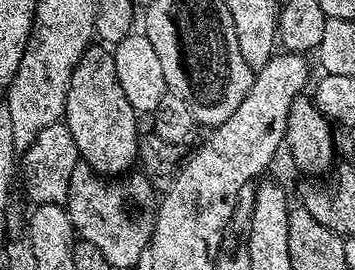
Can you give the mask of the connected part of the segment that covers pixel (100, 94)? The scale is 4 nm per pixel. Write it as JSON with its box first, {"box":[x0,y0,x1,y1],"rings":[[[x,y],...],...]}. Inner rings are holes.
{"box":[64,44,138,179],"rings":[[[91,44],[84,51],[72,83],[68,87],[64,124],[76,139],[79,158],[107,179],[118,179],[130,168],[135,168],[138,156],[137,112],[117,81],[114,54],[101,44]]]}

